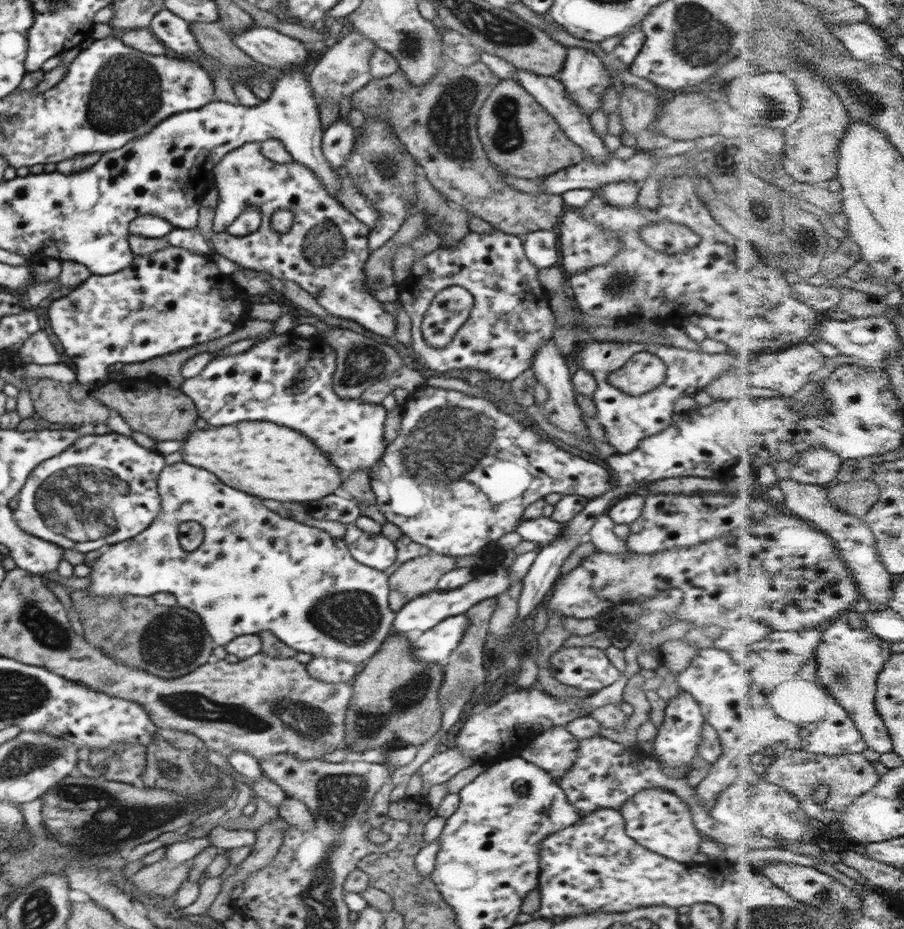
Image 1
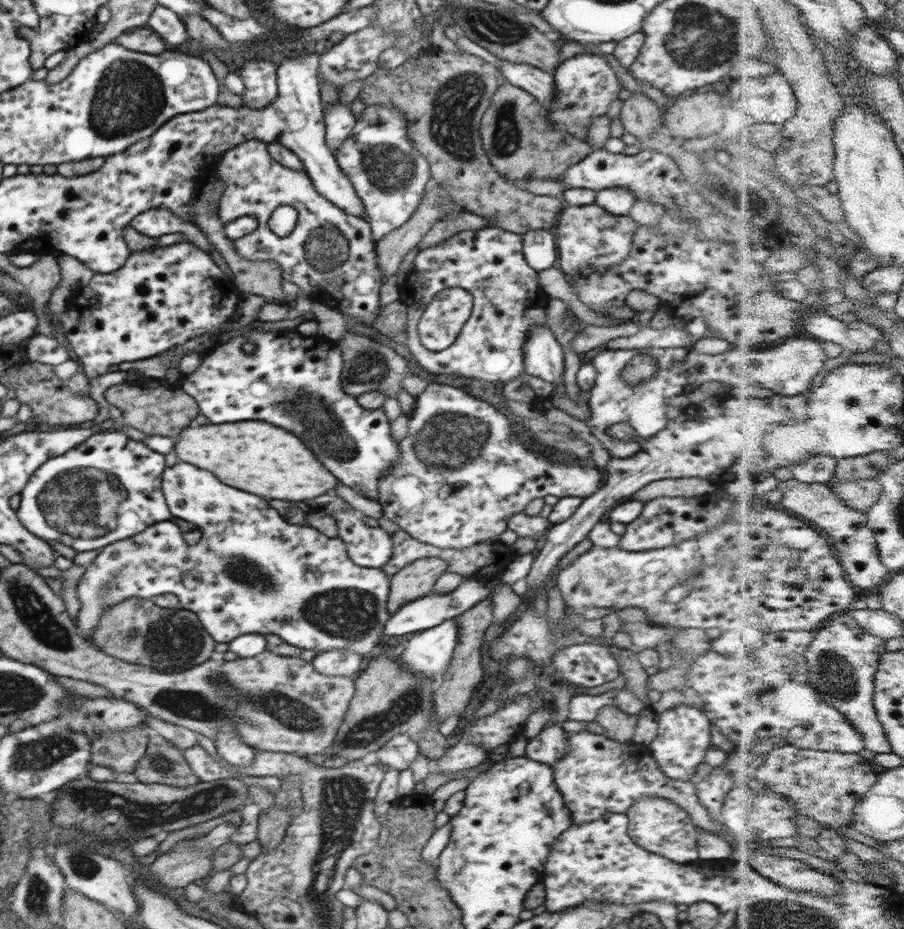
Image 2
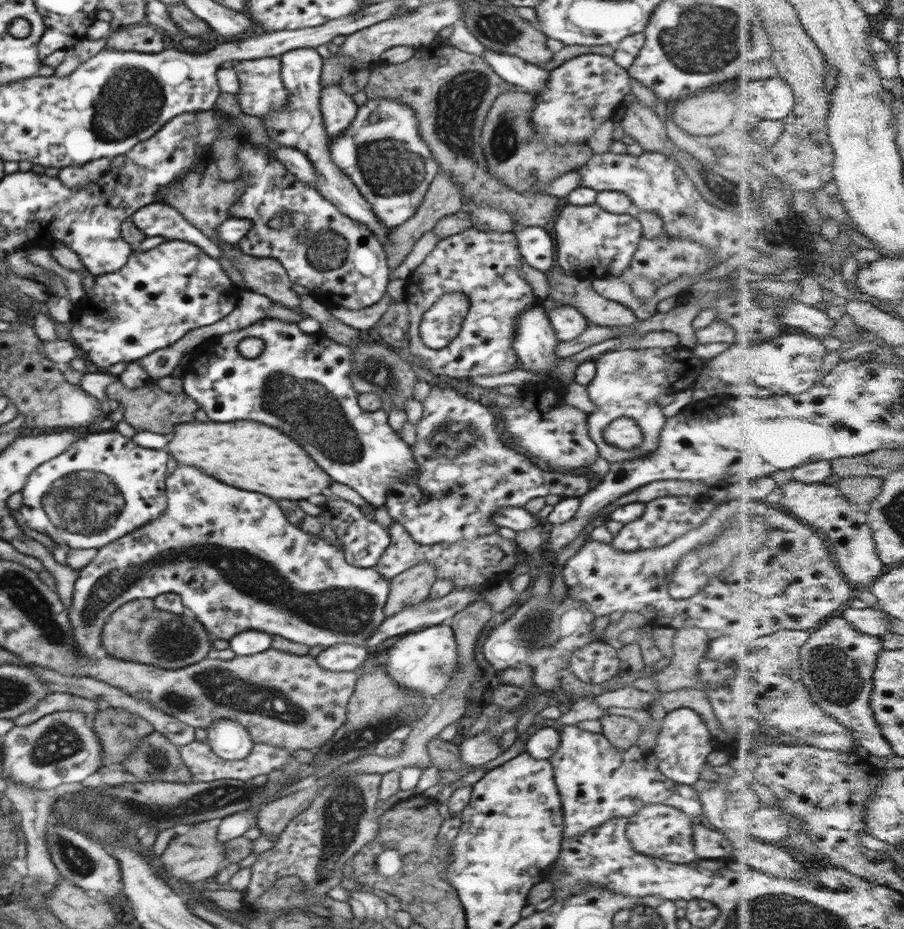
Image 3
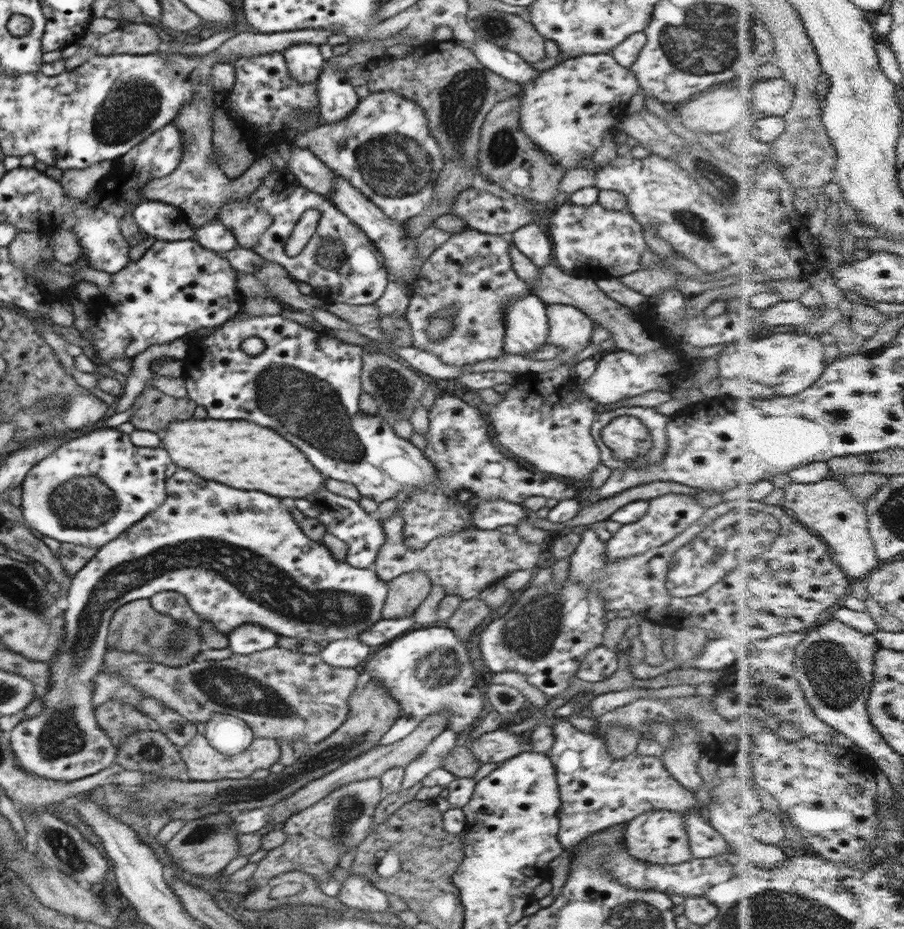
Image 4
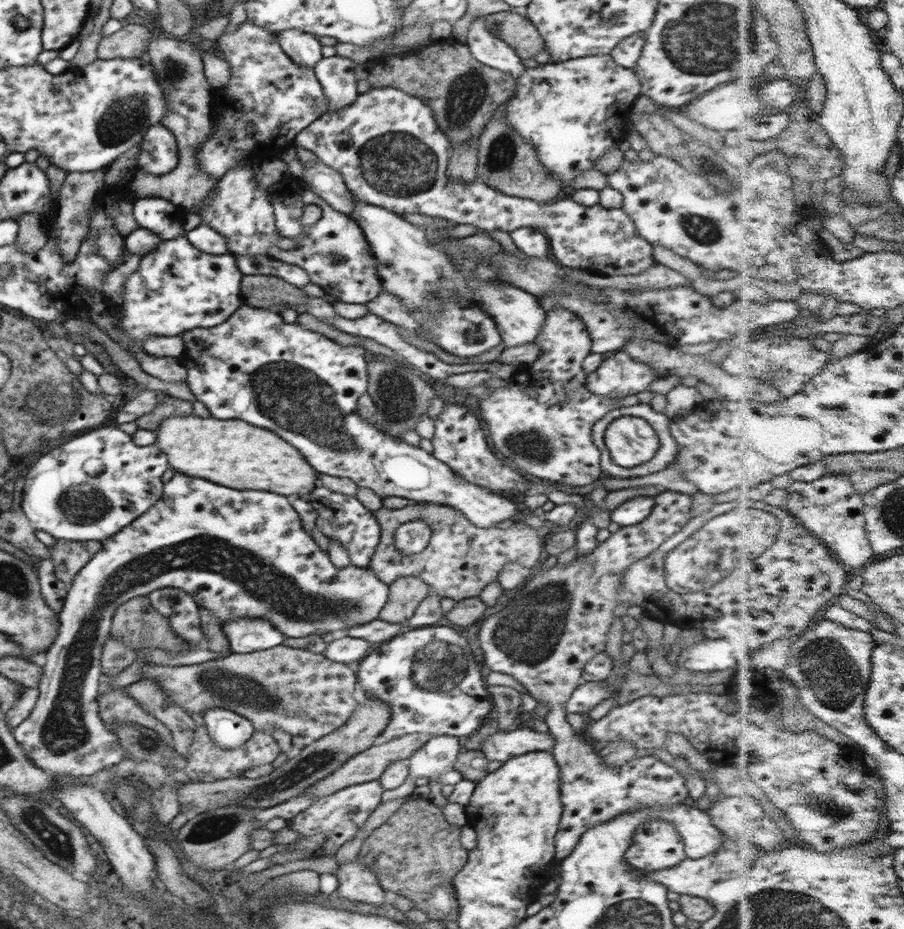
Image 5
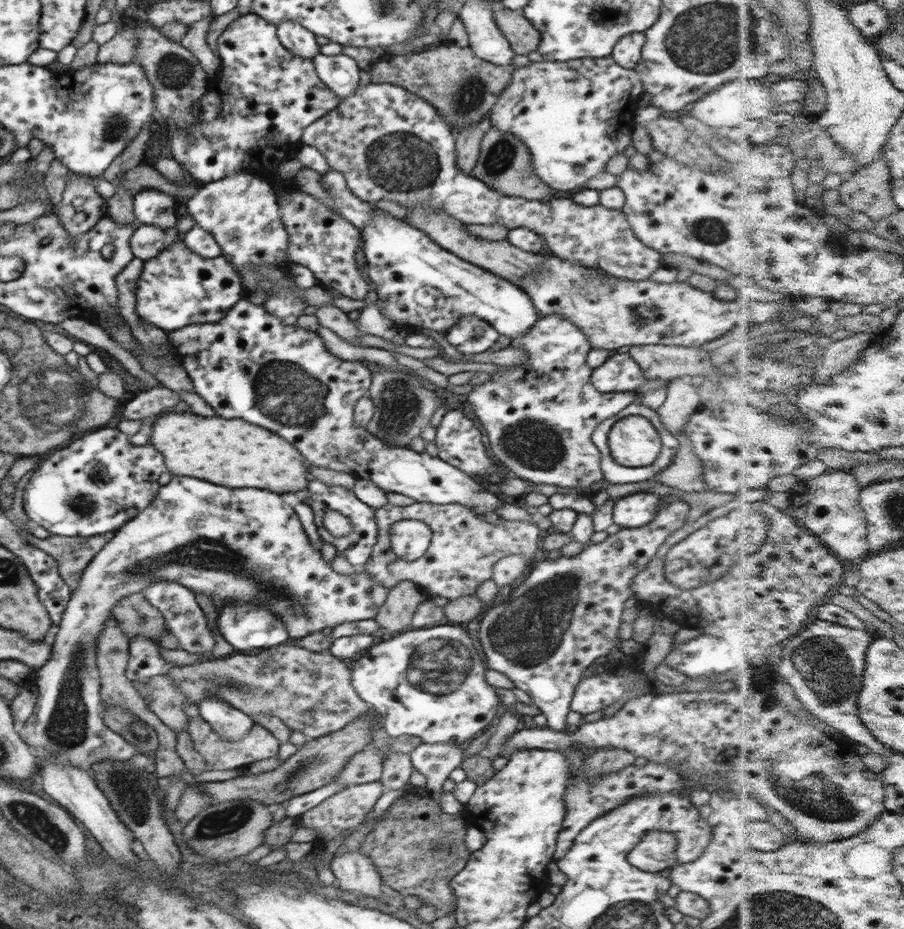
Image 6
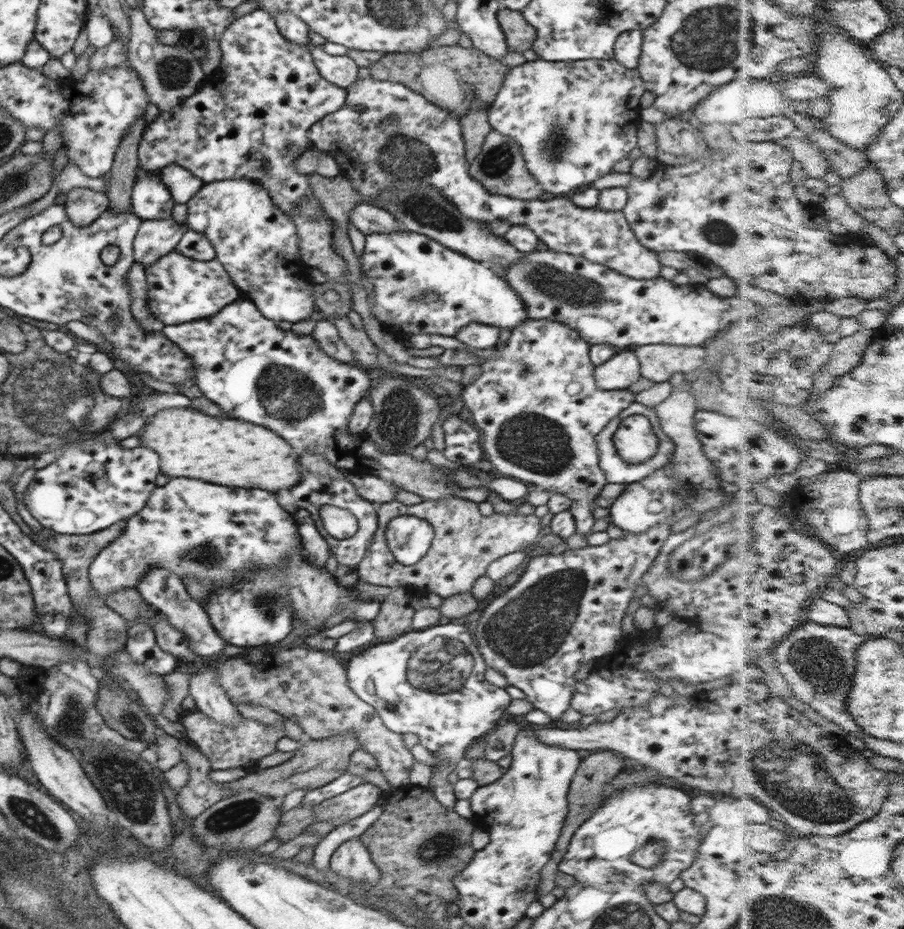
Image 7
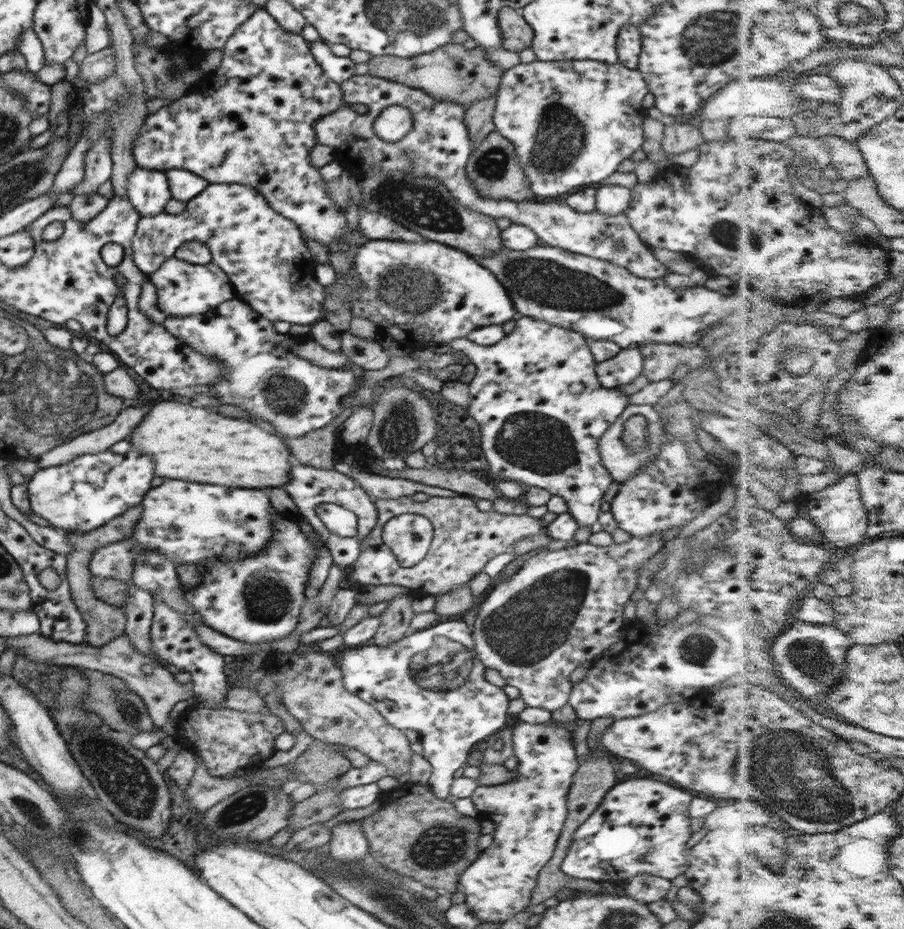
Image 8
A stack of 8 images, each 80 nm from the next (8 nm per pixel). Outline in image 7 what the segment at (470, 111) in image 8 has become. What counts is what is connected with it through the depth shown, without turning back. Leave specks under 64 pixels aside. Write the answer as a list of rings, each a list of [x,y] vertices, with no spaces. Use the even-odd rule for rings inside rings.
[[[481,108],[473,110],[459,120],[464,139],[465,160],[468,166],[471,161],[474,161],[474,158],[478,157],[486,135],[493,130],[488,120],[488,113],[488,108]]]

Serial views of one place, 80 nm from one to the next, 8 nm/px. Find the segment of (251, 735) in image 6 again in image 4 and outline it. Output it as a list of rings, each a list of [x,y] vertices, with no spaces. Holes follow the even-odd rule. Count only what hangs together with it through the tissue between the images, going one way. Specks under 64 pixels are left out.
[[[197,733],[188,744],[180,748],[181,759],[187,766],[190,781],[216,781],[225,779],[246,779],[255,770],[270,769],[281,759],[281,748],[274,738],[255,738],[240,754],[228,756],[214,750],[205,735]]]

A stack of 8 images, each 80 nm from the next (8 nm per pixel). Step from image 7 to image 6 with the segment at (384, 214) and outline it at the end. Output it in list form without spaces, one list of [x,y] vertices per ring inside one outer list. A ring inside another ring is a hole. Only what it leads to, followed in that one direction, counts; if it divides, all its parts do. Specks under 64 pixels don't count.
[[[328,170],[322,175],[324,187],[330,191],[330,197],[334,199],[337,212],[348,220],[358,230],[364,230],[368,222],[372,222],[374,205],[360,200],[347,189],[344,175],[334,170]]]

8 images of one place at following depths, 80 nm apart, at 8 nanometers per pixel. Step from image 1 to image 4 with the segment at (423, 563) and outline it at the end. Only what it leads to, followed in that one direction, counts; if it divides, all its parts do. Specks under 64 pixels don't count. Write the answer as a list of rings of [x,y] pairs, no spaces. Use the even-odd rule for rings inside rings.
[[[420,569],[401,574],[388,583],[389,591],[383,606],[386,619],[414,614],[433,587],[430,577]]]

